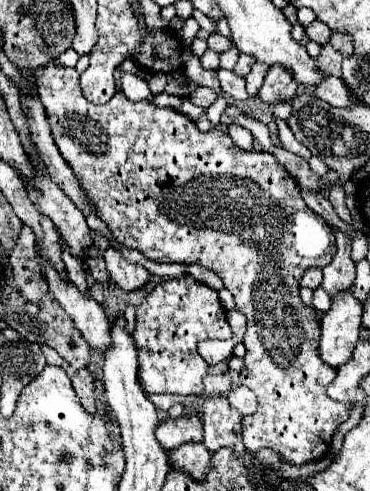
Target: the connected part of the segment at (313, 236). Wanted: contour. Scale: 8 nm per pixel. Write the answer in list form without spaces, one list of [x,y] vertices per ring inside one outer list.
[[[51,62],[51,64],[47,64],[47,68],[41,68],[39,76],[37,76],[37,84],[39,84],[39,88],[43,88],[43,96],[39,96],[39,98],[45,106],[47,120],[51,124],[51,134],[55,138],[55,144],[57,144],[61,156],[67,160],[67,164],[77,174],[77,180],[83,186],[85,196],[97,208],[97,216],[107,224],[113,238],[119,240],[121,244],[125,244],[127,248],[139,250],[143,256],[147,256],[149,260],[159,262],[159,264],[173,264],[173,262],[191,262],[191,264],[195,264],[197,262],[197,264],[203,264],[205,268],[211,268],[225,282],[225,288],[233,294],[237,310],[241,310],[245,314],[247,332],[245,332],[243,344],[247,348],[247,354],[243,358],[245,368],[241,370],[241,382],[243,382],[243,386],[251,388],[255,392],[257,400],[259,400],[259,410],[255,414],[243,418],[243,444],[245,444],[245,448],[253,450],[253,452],[257,452],[261,448],[271,448],[285,462],[297,464],[297,466],[323,458],[329,452],[331,438],[333,438],[335,430],[339,428],[341,422],[345,422],[349,418],[349,410],[353,408],[353,404],[343,404],[343,402],[331,400],[327,396],[327,386],[335,378],[337,370],[331,364],[323,362],[321,356],[319,356],[321,328],[307,328],[307,320],[303,320],[303,312],[297,312],[297,280],[301,280],[301,276],[307,268],[327,266],[331,262],[331,256],[335,256],[335,236],[331,232],[331,226],[327,222],[323,226],[323,216],[311,212],[311,208],[307,208],[307,204],[303,204],[303,198],[299,196],[299,190],[295,188],[295,184],[291,184],[291,176],[287,174],[287,170],[275,160],[275,156],[271,156],[267,152],[257,152],[257,150],[245,152],[245,150],[237,148],[233,144],[233,140],[229,138],[229,134],[225,134],[221,130],[201,132],[195,126],[195,122],[189,120],[185,114],[175,112],[173,108],[155,106],[149,100],[133,102],[123,92],[121,94],[117,92],[107,104],[95,106],[81,94],[79,72],[75,68],[63,66],[59,62]]]

